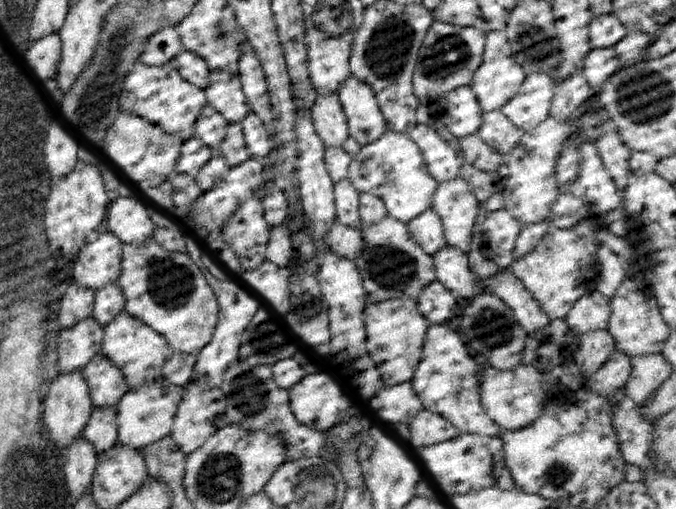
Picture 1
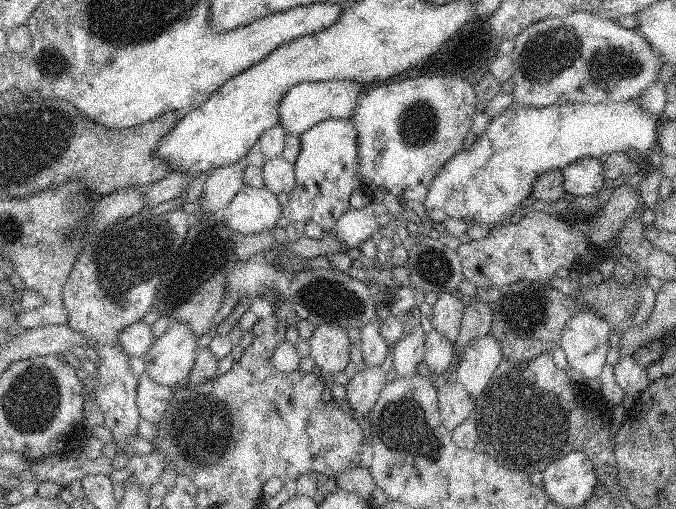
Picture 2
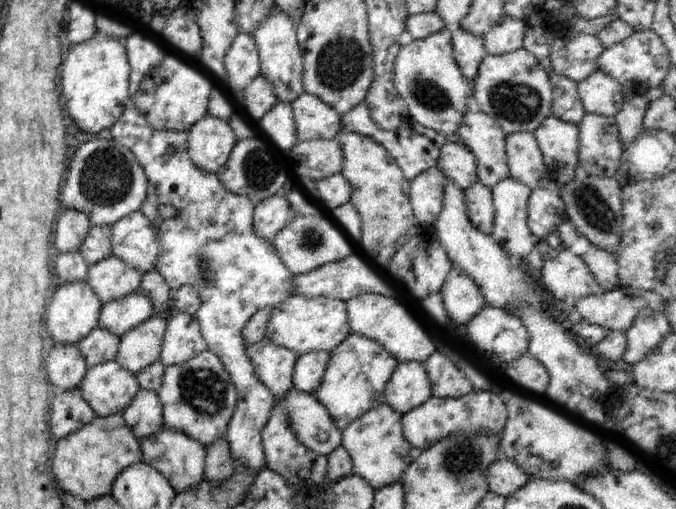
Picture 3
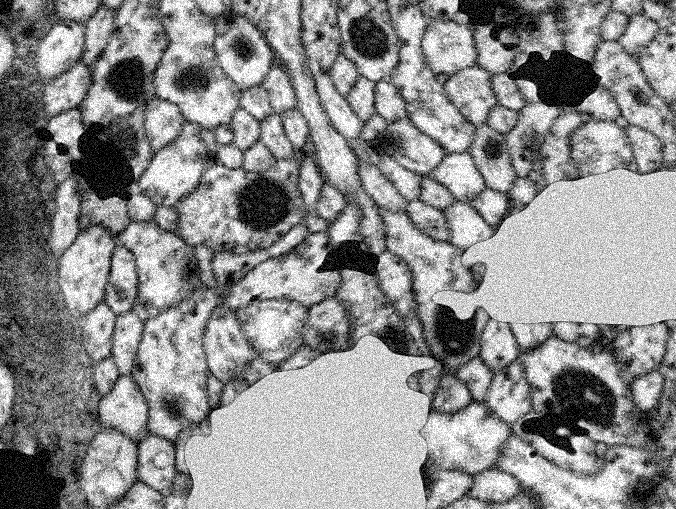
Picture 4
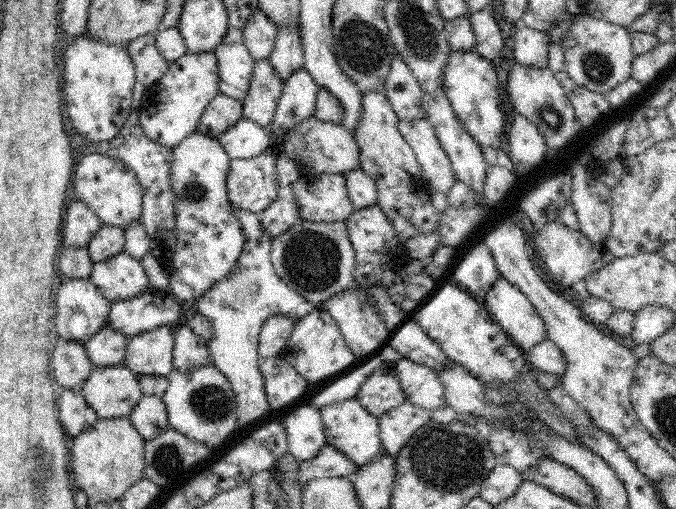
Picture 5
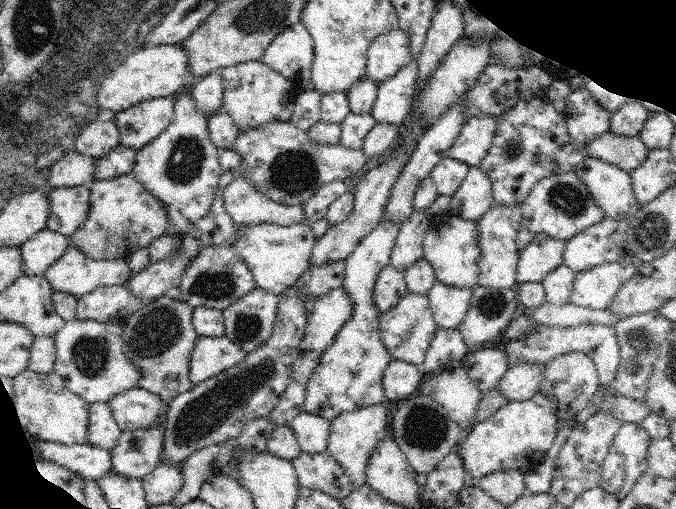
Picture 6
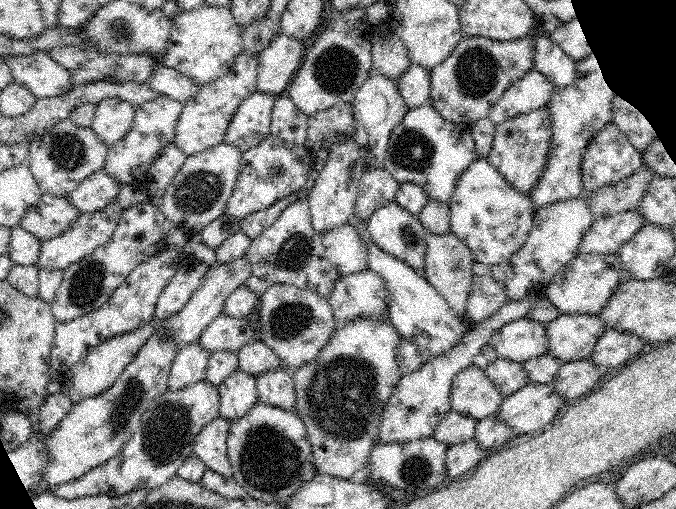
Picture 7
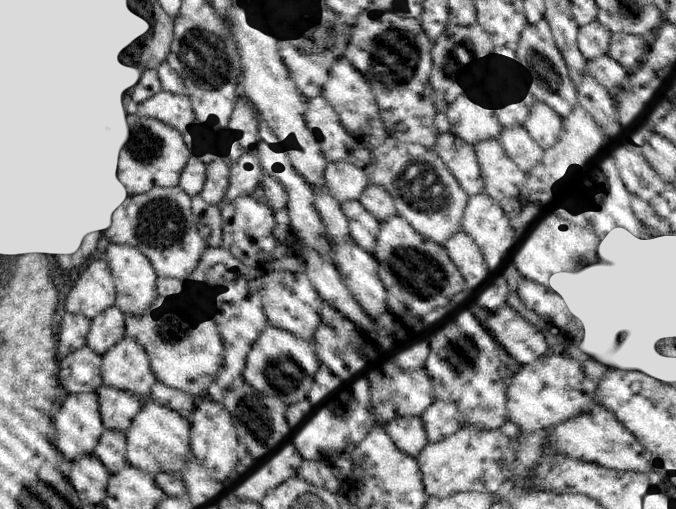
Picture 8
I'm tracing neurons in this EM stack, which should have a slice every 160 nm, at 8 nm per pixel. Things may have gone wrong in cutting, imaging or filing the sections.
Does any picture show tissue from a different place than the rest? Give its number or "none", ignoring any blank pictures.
2

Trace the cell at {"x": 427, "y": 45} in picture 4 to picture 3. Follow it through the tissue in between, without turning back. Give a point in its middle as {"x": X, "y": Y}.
{"x": 486, "y": 9}

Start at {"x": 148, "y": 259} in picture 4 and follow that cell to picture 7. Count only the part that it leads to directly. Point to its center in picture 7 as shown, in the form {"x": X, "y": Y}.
{"x": 422, "y": 314}

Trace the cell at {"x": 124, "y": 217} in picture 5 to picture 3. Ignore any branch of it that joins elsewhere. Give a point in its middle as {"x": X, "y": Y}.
{"x": 102, "y": 179}

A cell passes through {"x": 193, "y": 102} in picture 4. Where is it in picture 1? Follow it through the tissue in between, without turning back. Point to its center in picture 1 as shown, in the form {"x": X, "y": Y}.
{"x": 157, "y": 94}

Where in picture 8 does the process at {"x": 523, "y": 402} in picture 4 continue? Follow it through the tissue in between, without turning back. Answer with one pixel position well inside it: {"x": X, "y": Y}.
{"x": 441, "y": 421}

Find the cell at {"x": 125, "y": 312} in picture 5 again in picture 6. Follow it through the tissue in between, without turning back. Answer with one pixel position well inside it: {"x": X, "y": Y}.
{"x": 68, "y": 206}

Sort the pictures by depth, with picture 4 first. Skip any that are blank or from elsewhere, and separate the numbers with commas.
4, 6, 1, 8, 7, 3, 5

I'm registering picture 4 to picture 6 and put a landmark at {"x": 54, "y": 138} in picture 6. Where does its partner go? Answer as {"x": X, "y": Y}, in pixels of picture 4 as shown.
{"x": 74, "y": 353}

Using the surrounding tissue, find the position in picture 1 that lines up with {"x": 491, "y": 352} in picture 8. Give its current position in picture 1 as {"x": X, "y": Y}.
{"x": 482, "y": 361}

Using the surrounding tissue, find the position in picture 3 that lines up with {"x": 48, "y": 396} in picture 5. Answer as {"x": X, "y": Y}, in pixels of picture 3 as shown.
{"x": 42, "y": 377}

